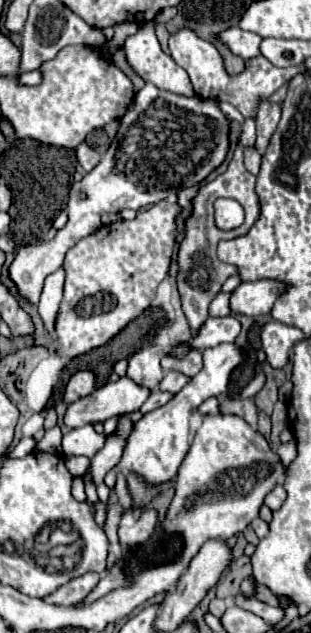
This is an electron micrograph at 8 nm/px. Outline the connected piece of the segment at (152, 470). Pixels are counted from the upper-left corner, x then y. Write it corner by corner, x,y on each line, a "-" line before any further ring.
222,343
218,347
204,351
204,367
198,375
194,375
164,407
158,407
156,411
146,413
140,421
132,425
132,435
128,435
128,443
124,447
124,455
120,463
106,475
104,483
114,489
116,475
122,471
130,471
138,477
142,477
148,485
158,487
176,477
176,471
188,453
190,447
190,415
208,399
214,395
220,395
226,391
230,373
236,365
242,361
242,351
236,349
232,343

